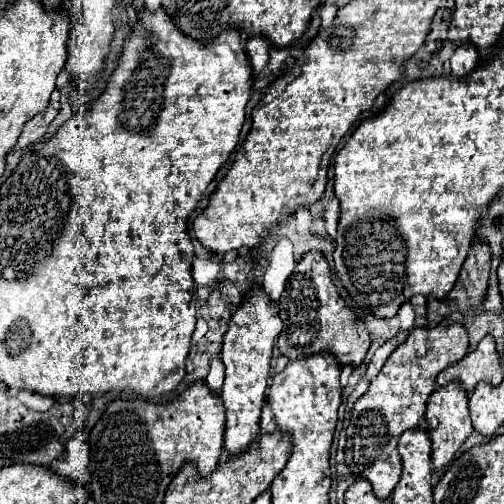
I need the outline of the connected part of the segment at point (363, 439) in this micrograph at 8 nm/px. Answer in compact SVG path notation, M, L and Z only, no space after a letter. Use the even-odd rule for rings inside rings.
M461 323L445 327L421 329L415 327L407 341L401 343L387 359L385 367L371 379L369 389L361 395L351 409L351 423L347 427L345 463L353 475L371 481L379 499L387 499L401 475L401 455L397 441L403 431L415 429L425 415L425 405L435 389L437 375L451 363L465 357L469 347L467 329Z

